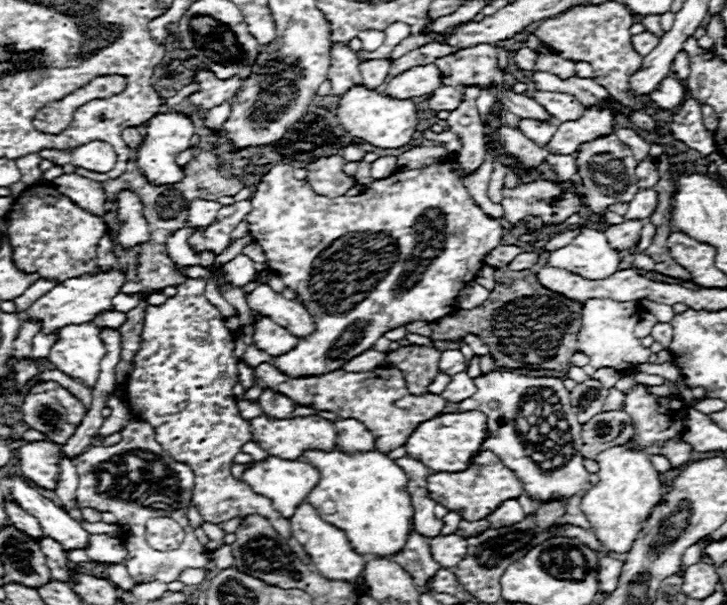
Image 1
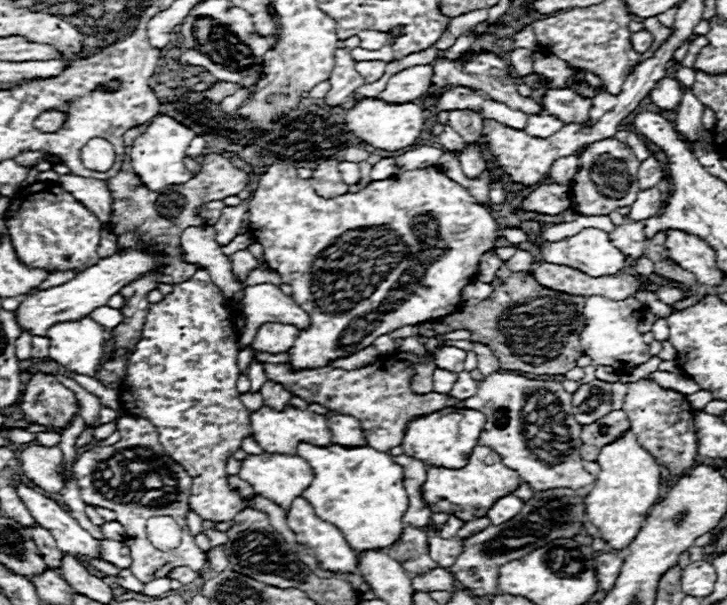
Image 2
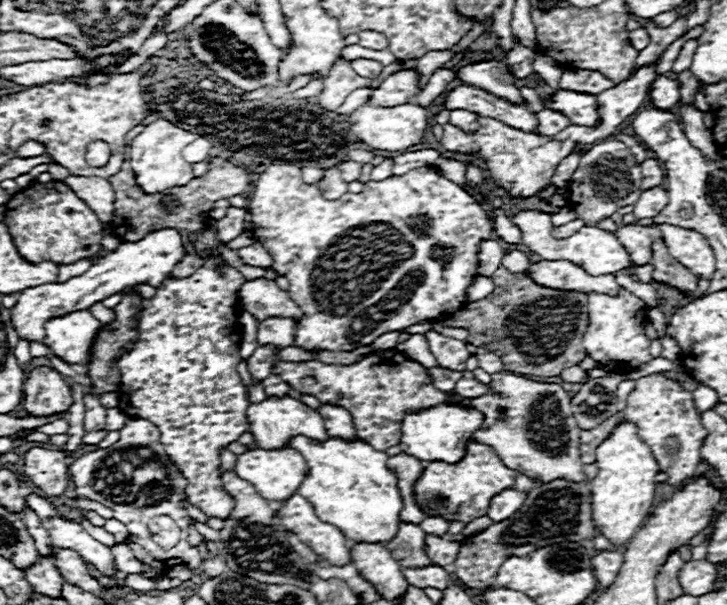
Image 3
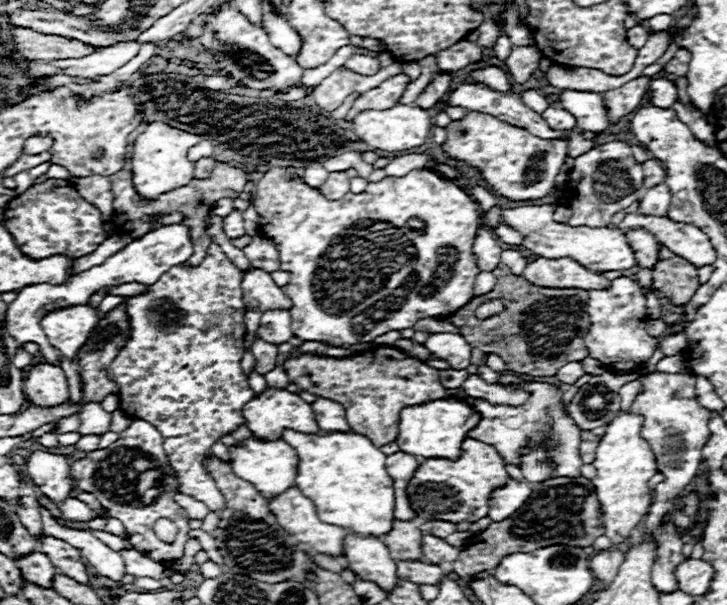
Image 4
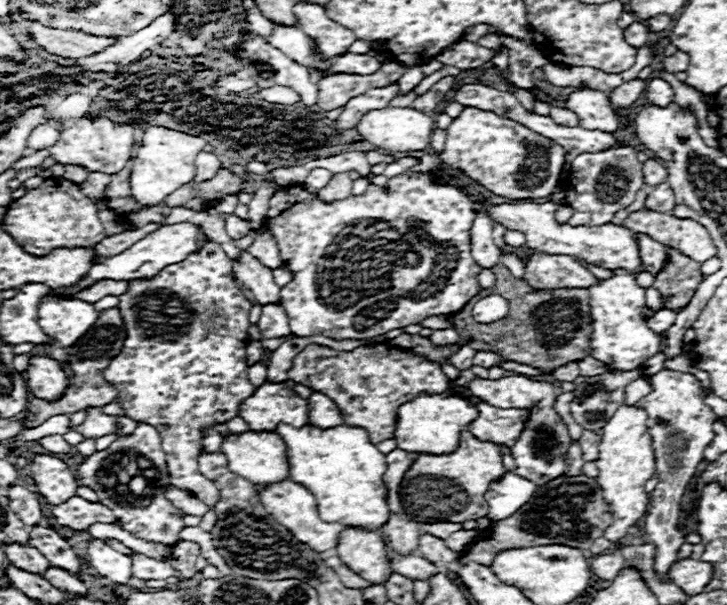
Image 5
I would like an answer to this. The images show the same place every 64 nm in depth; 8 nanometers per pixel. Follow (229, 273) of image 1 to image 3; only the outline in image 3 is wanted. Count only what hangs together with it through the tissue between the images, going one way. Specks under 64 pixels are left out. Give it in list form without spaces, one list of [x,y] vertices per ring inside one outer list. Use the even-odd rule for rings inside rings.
[[[254,242],[252,246],[246,246],[246,248],[238,250],[238,254],[250,266],[272,268],[272,254],[262,246],[262,242]]]

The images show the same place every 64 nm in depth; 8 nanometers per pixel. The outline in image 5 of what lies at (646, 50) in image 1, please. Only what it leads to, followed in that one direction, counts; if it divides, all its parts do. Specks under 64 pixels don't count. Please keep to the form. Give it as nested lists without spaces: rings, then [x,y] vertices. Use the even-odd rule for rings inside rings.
[[[634,22],[634,24],[630,24],[628,28],[624,28],[624,40],[626,40],[630,46],[640,48],[640,46],[644,46],[646,40],[648,40],[648,28],[646,28],[644,24],[640,24],[640,22]]]

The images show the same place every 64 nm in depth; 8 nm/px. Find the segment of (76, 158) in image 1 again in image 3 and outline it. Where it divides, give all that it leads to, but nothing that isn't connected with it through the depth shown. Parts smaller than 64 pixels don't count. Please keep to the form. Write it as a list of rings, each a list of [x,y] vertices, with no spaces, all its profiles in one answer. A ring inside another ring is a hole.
[[[94,142],[88,146],[86,160],[90,166],[104,166],[110,158],[110,148],[104,142]]]

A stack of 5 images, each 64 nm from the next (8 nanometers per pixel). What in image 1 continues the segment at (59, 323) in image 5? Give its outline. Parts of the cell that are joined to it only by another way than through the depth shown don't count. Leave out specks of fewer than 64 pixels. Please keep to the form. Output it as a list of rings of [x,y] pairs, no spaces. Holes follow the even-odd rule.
[[[84,322],[62,326],[54,330],[54,334],[58,340],[52,346],[48,360],[64,374],[80,378],[80,382],[92,388],[100,374],[100,360],[106,354],[100,340],[100,328],[92,322]]]

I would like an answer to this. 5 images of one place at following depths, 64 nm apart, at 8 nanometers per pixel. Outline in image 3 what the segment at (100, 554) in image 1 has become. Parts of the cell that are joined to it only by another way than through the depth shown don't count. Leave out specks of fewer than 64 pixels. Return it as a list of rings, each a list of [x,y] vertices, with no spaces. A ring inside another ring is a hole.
[[[116,544],[116,546],[112,548],[112,554],[114,554],[114,558],[116,558],[118,568],[120,568],[122,572],[126,572],[126,574],[138,574],[138,572],[142,574],[142,572],[152,572],[152,566],[146,566],[146,564],[138,562],[138,560],[134,558],[132,550],[130,550],[126,544]]]

